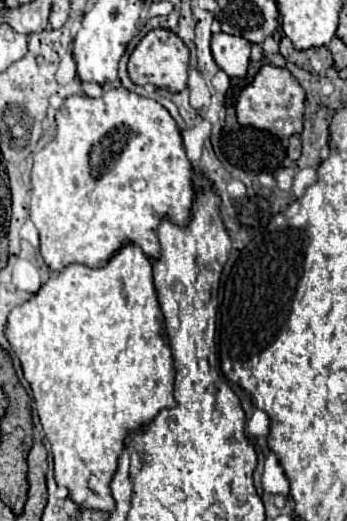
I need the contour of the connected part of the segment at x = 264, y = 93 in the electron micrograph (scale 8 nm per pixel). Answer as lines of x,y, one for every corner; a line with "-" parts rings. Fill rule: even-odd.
263,65
237,99
237,119
241,125
251,125
265,129
277,137
291,137
303,131
303,111
305,111
305,91
291,75
291,71
275,65

